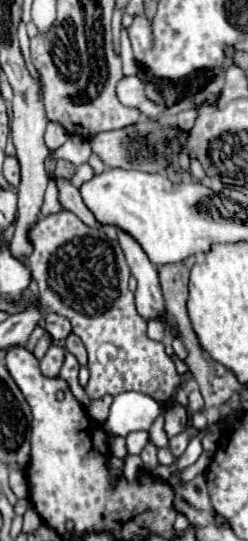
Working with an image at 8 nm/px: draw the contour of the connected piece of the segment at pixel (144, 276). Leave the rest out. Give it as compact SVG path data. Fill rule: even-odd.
M117 229L117 241L125 253L125 259L131 267L131 275L137 279L135 305L143 319L151 319L163 311L163 295L159 287L157 267L149 261L143 247L123 229Z

